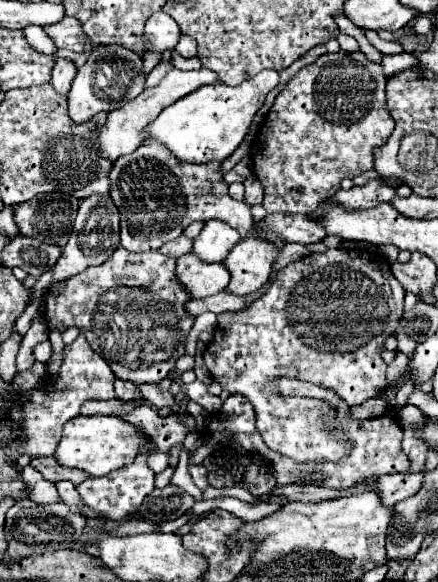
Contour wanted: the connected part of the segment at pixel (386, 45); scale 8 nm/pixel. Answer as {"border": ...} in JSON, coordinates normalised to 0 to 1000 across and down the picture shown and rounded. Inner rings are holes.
{"border":[[[833,53],[842,74],[870,88],[874,95],[906,95],[906,91],[920,91],[920,81],[906,74],[906,70],[874,70],[856,53]]]}

